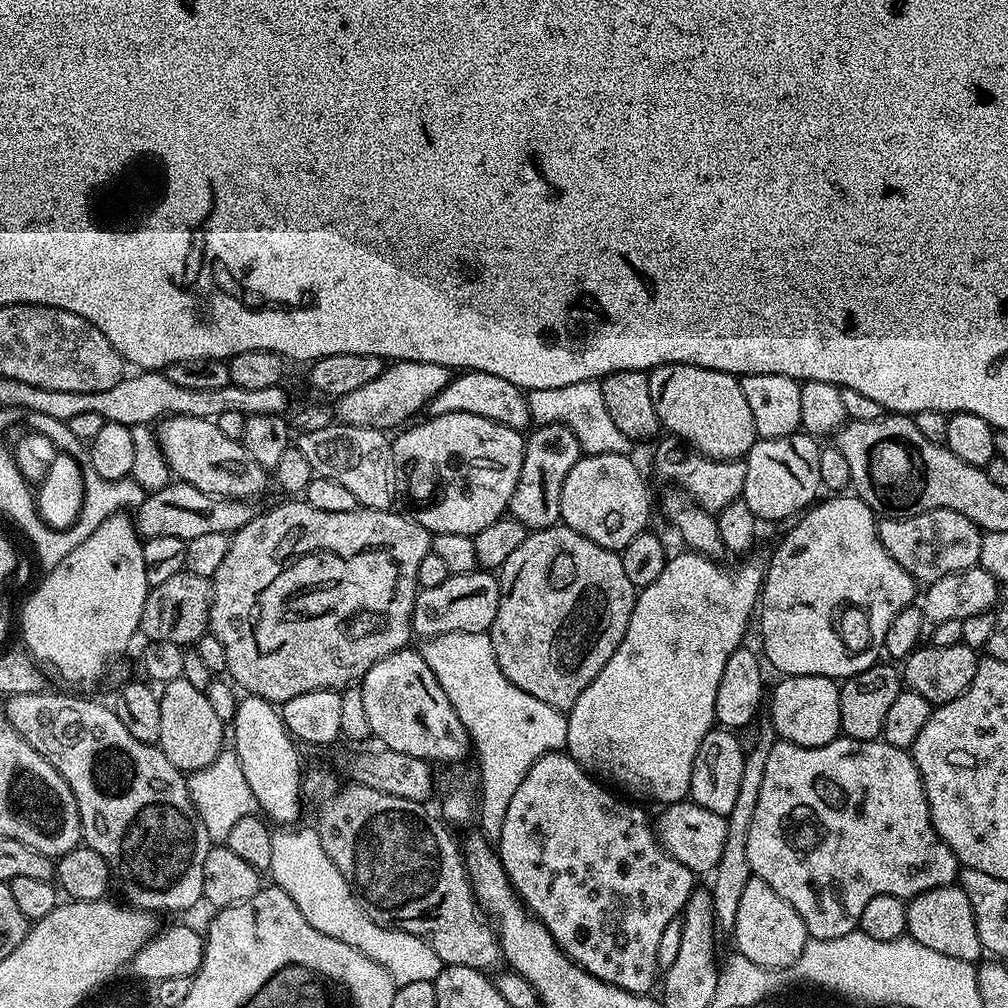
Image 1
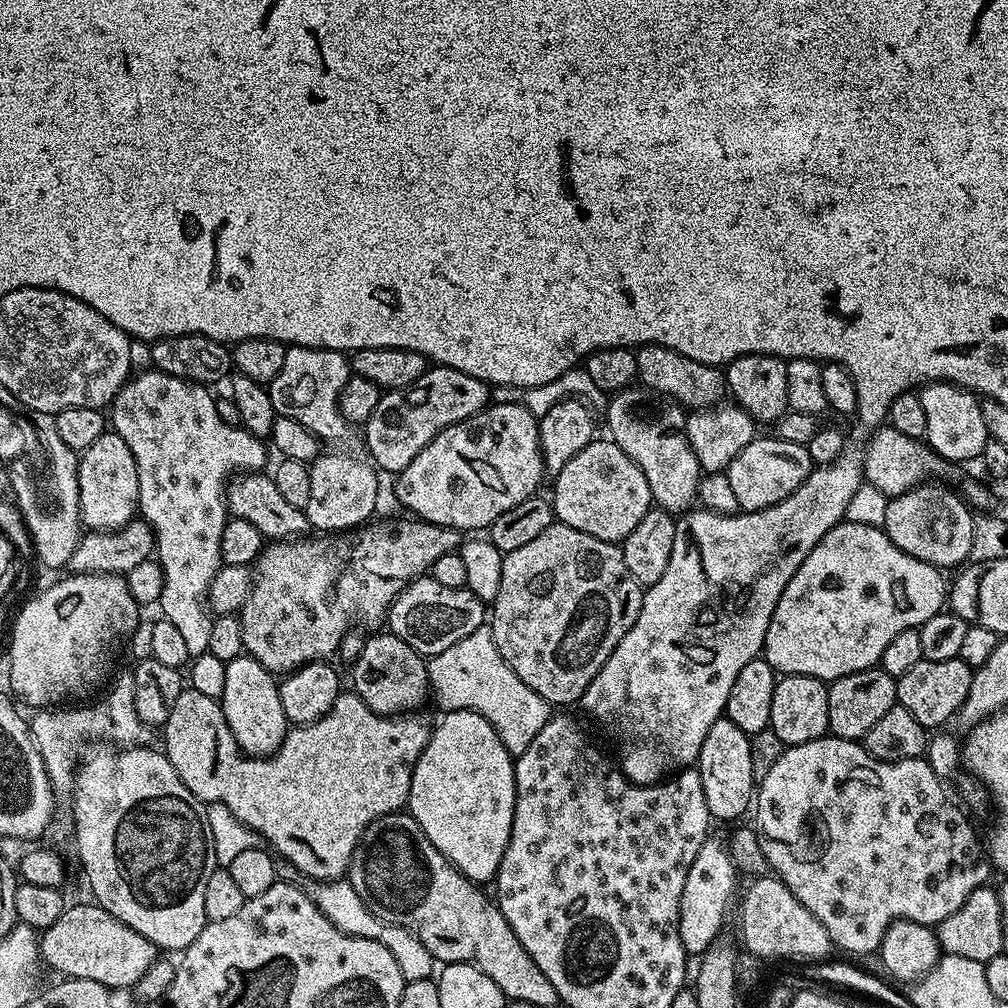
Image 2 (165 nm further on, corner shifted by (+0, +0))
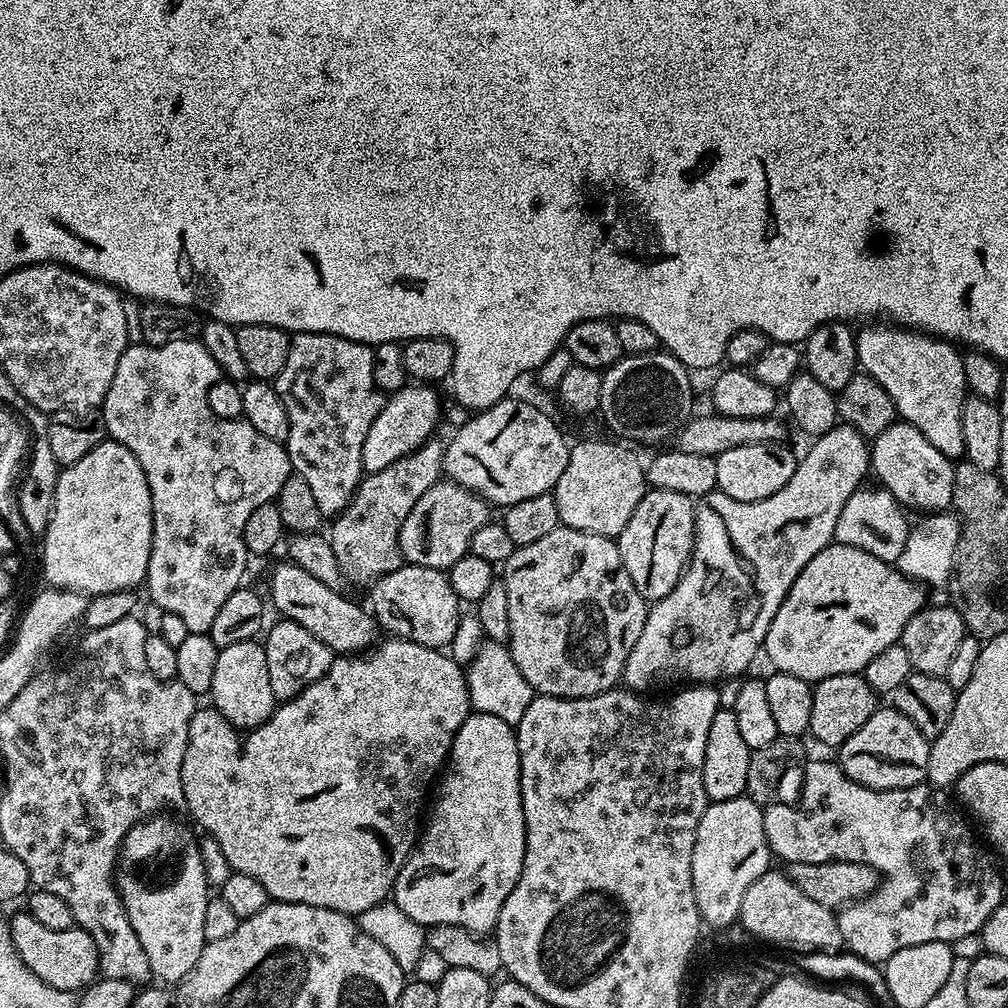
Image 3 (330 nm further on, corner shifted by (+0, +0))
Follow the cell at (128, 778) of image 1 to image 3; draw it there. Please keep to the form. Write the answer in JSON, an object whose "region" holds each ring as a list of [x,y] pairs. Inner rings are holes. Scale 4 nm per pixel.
{"region":[[[153,814],[132,825],[128,836],[120,843],[114,883],[130,918],[130,926],[134,926],[134,934],[138,934],[138,942],[142,942],[142,950],[146,950],[153,977],[160,982],[179,982],[186,974],[190,974],[190,970],[194,970],[206,943],[202,934],[202,921],[210,899],[210,885],[198,836],[178,817],[164,815],[168,814]]]}

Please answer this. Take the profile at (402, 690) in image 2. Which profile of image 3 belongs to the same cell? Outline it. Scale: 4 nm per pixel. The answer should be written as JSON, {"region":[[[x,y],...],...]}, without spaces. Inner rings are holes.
{"region":[[[283,562],[272,572],[268,588],[272,591],[270,604],[280,611],[279,615],[286,620],[298,622],[298,626],[310,630],[318,642],[326,642],[336,654],[363,654],[377,643],[378,625],[375,616],[367,607],[355,604],[343,596],[344,592],[331,589],[308,574],[300,565]]]}

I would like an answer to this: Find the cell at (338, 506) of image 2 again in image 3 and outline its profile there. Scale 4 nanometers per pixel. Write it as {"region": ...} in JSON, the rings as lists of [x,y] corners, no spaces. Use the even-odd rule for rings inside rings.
{"region":[[[298,332],[292,336],[286,366],[282,366],[276,375],[274,387],[288,415],[288,461],[292,463],[295,475],[306,478],[318,502],[321,517],[336,517],[348,505],[365,475],[362,446],[366,442],[366,434],[370,434],[370,426],[374,426],[374,418],[378,418],[384,408],[386,399],[385,393],[375,386],[374,364],[373,349],[367,344],[325,332]]]}

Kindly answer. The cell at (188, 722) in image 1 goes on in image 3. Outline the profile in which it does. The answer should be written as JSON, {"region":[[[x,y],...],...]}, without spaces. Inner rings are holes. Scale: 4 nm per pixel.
{"region":[[[403,638],[384,639],[363,654],[337,655],[325,676],[306,686],[306,690],[298,693],[293,700],[285,700],[277,706],[267,722],[245,735],[248,737],[244,744],[240,741],[241,733],[232,727],[217,708],[197,707],[196,713],[190,718],[186,754],[182,758],[182,790],[186,809],[205,828],[203,831],[212,836],[218,846],[222,846],[222,854],[226,854],[226,862],[232,871],[258,878],[273,901],[322,906],[326,910],[345,914],[365,912],[389,899],[398,874],[416,845],[418,829],[422,824],[420,807],[424,804],[424,795],[428,787],[433,787],[438,773],[445,767],[452,739],[470,713],[468,678],[465,669],[441,649],[427,648]]]}

